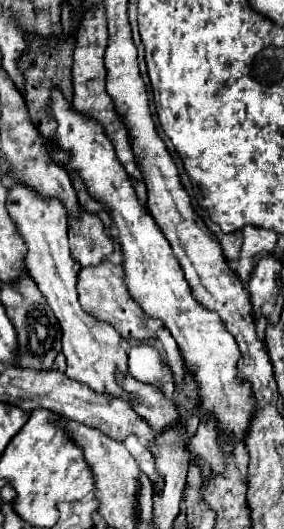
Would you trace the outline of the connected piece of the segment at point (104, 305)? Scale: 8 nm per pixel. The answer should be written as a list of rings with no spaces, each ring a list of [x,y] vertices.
[[[105,259],[105,263],[97,265],[97,267],[85,267],[79,273],[79,283],[77,283],[77,293],[79,293],[79,303],[81,307],[93,315],[99,321],[105,321],[109,325],[113,325],[117,329],[117,333],[123,339],[137,339],[137,341],[149,341],[155,339],[157,329],[163,325],[157,319],[147,317],[141,307],[133,301],[133,297],[129,295],[125,281],[123,281],[123,267],[121,265],[113,265],[111,261]]]

